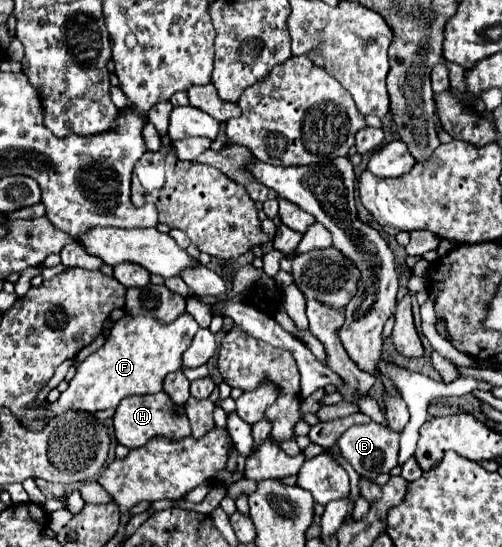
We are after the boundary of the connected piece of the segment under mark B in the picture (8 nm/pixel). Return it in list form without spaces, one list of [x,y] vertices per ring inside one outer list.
[[[369,422],[351,426],[337,440],[339,454],[355,468],[359,476],[377,478],[397,466],[399,436],[383,424]]]

